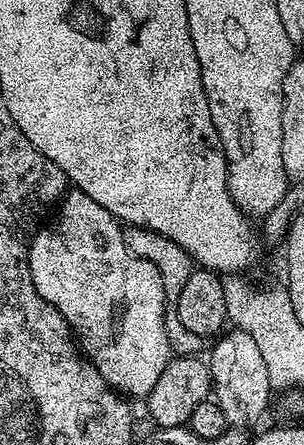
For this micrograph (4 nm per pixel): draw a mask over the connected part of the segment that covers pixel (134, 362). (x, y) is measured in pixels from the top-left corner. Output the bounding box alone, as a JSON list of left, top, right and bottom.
[30,189,172,400]

